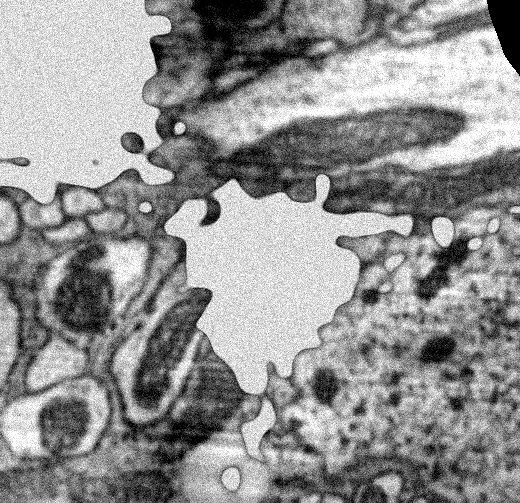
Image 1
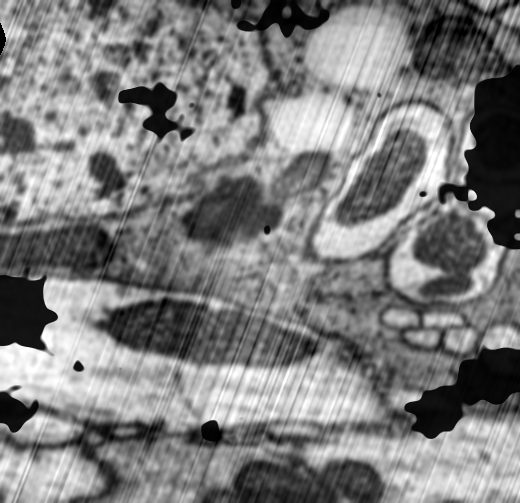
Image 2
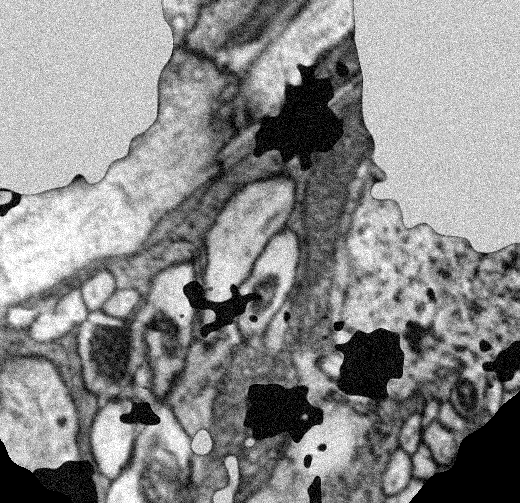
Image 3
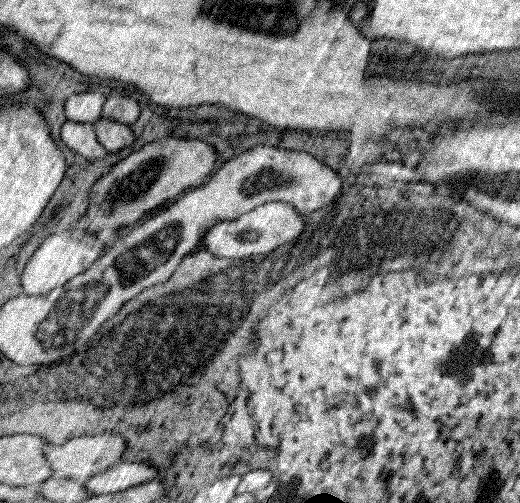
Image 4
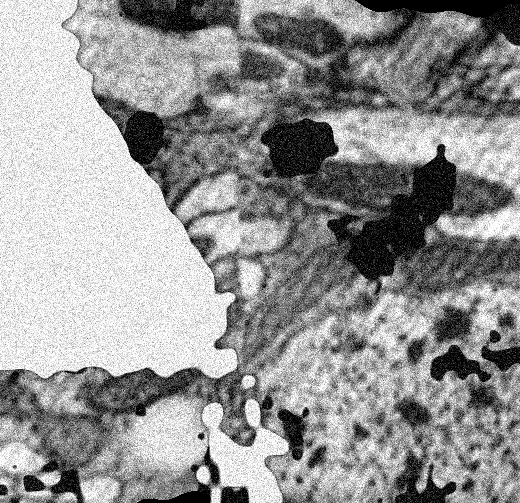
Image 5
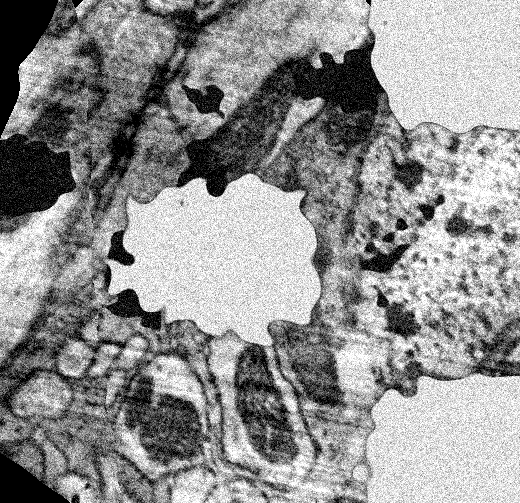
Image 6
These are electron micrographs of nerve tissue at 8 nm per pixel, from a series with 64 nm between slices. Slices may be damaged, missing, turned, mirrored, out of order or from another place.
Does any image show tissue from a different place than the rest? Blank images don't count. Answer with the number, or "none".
none

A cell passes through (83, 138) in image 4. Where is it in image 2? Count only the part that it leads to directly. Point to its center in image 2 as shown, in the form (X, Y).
(431, 319)

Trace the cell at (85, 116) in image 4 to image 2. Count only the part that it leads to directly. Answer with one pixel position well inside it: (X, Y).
(461, 342)

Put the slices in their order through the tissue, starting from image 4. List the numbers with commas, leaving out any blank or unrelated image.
4, 3, 5, 1, 6, 2

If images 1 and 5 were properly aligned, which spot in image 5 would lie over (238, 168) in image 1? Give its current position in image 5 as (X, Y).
(260, 189)

